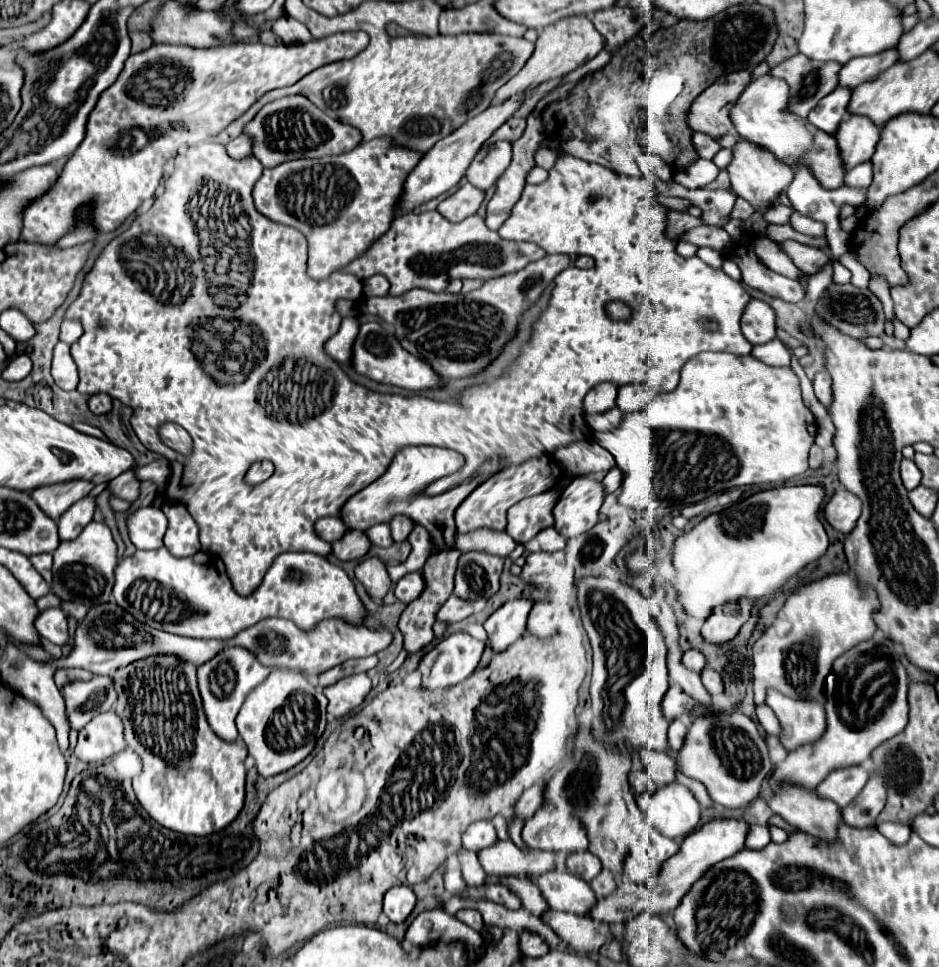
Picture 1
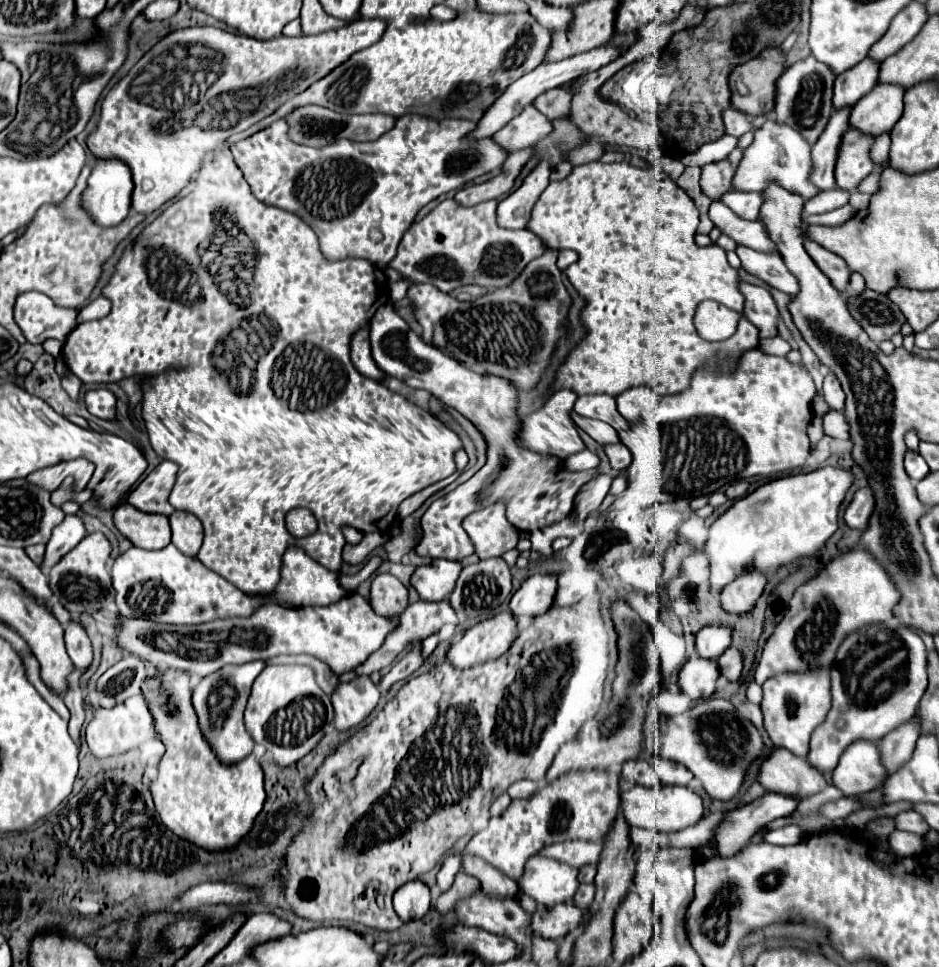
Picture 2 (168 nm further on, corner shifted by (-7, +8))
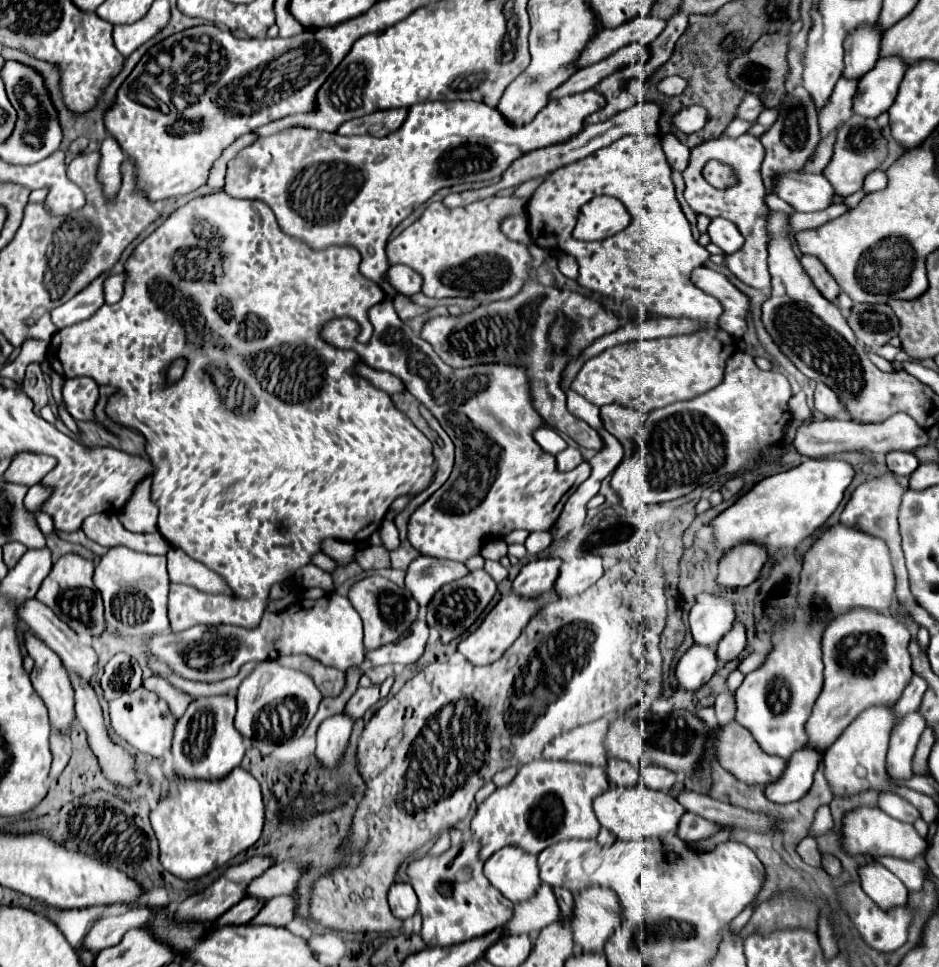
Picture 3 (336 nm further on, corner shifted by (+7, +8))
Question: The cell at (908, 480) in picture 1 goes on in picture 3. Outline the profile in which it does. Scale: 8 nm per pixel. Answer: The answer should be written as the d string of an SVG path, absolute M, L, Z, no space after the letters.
M888 452L886 454L888 470L896 476L910 476L918 466L918 458L912 452Z

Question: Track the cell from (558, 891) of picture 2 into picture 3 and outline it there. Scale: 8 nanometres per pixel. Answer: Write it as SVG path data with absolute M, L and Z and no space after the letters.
M508 846L508 848L498 850L492 858L486 860L486 864L484 864L484 874L486 874L486 878L490 880L490 884L492 884L494 888L498 888L510 902L520 904L520 902L526 902L528 898L532 898L532 894L536 894L536 888L542 886L540 868L538 868L536 858L538 858L536 854L528 854L528 852L520 850L520 848Z

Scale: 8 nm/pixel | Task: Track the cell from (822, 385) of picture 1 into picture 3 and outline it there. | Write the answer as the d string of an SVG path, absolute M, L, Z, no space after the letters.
M822 382L816 384L816 392L814 392L814 408L816 408L818 412L822 412L824 416L828 416L828 418L834 418L836 414L840 414L840 412L844 410L844 408L840 406L836 394L834 394L826 384L822 384Z

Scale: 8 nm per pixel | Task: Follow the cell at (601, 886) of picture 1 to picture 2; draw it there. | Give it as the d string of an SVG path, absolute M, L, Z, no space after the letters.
M580 884L576 894L568 902L578 908L586 908L586 906L590 906L592 900L594 900L594 884Z

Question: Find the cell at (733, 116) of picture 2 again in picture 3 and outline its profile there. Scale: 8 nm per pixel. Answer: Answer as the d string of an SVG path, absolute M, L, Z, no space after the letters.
M746 94L744 100L742 100L742 104L740 104L738 110L736 110L736 116L738 116L738 118L744 118L744 120L748 120L748 122L754 122L760 112L762 112L762 102L760 102L760 98L754 96L754 94Z

